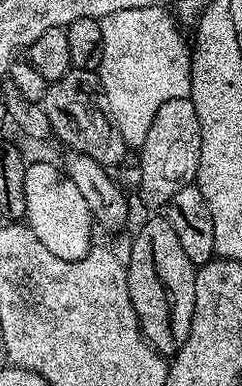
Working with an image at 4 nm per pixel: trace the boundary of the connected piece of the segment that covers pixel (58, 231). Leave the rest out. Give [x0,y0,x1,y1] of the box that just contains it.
[25,163,93,260]

